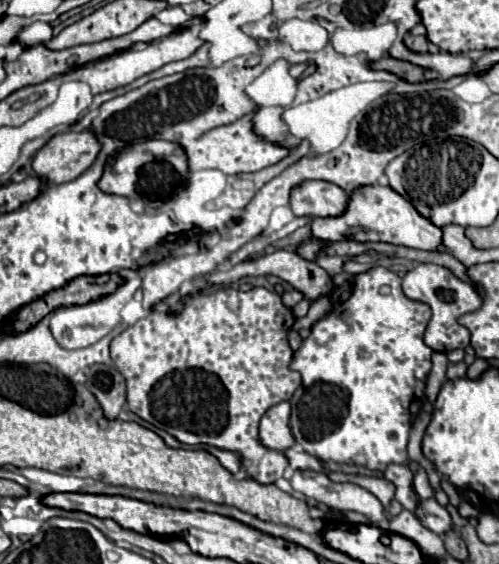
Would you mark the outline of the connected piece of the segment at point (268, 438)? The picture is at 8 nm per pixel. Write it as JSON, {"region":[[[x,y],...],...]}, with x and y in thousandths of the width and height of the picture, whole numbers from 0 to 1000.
{"region":[[[561,713],[561,716],[545,720],[525,738],[521,759],[517,759],[517,777],[533,794],[565,801],[565,798],[589,791],[585,766],[577,759],[577,738],[581,738],[581,716],[577,713]]]}

